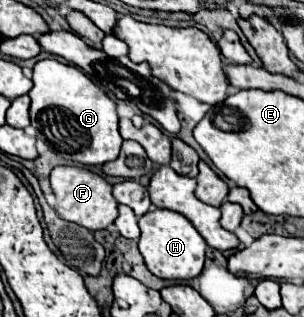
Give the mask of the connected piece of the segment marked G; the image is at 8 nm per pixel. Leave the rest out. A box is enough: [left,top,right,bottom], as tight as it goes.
[31,59,123,165]

